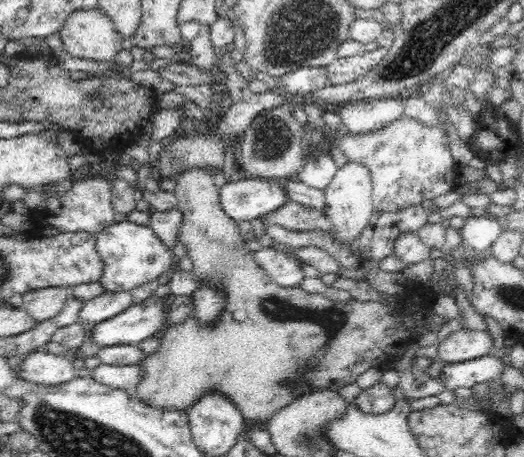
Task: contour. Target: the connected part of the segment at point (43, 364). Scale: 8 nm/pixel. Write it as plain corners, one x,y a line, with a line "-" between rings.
34,351
25,358
21,357
19,375
26,381
44,386
60,386
76,377
76,368
66,355
49,351

